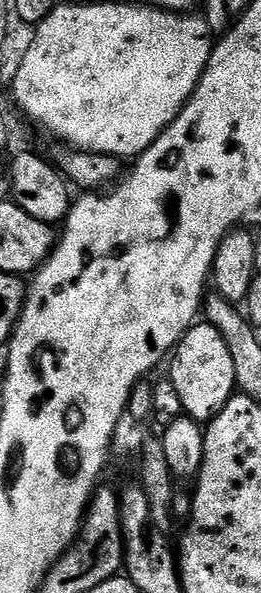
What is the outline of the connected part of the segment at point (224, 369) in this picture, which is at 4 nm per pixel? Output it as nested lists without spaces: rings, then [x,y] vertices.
[[[192,324],[187,334],[175,346],[170,361],[169,378],[173,387],[177,389],[177,395],[180,396],[183,413],[194,421],[206,423],[212,417],[216,417],[236,392],[232,356],[229,355],[221,333],[211,324]]]

